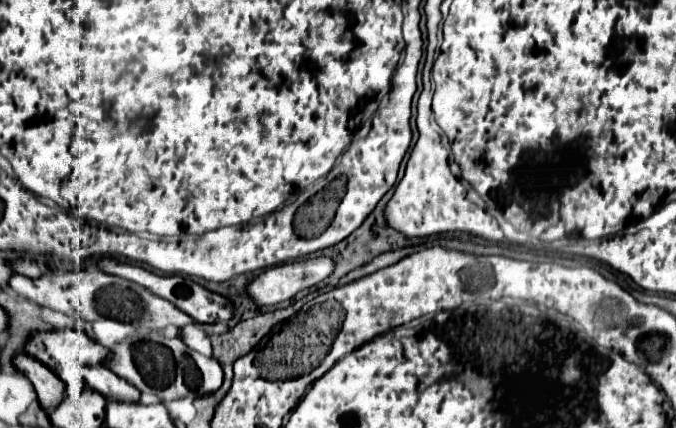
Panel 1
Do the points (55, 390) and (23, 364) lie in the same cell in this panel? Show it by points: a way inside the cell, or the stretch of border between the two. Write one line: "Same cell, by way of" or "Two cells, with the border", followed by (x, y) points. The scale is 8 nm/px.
Same cell, by way of (50, 382)

